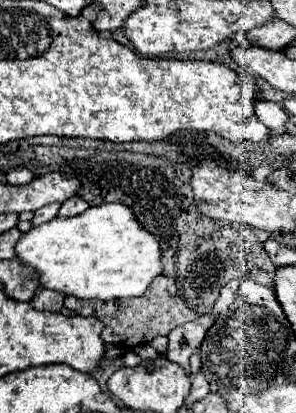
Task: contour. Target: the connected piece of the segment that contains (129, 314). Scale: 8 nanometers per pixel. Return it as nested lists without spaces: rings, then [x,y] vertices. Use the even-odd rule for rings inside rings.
[[[159,276],[153,286],[149,286],[145,290],[145,294],[137,296],[137,298],[127,298],[127,300],[113,300],[113,302],[97,302],[97,300],[79,300],[73,296],[65,296],[65,306],[73,312],[77,312],[79,316],[95,316],[97,320],[101,320],[105,324],[101,338],[107,344],[115,344],[115,346],[141,346],[147,344],[149,340],[153,340],[155,336],[167,336],[173,328],[195,320],[197,312],[191,312],[185,302],[181,302],[179,290],[175,286],[175,282],[171,282],[171,278],[167,276]]]

